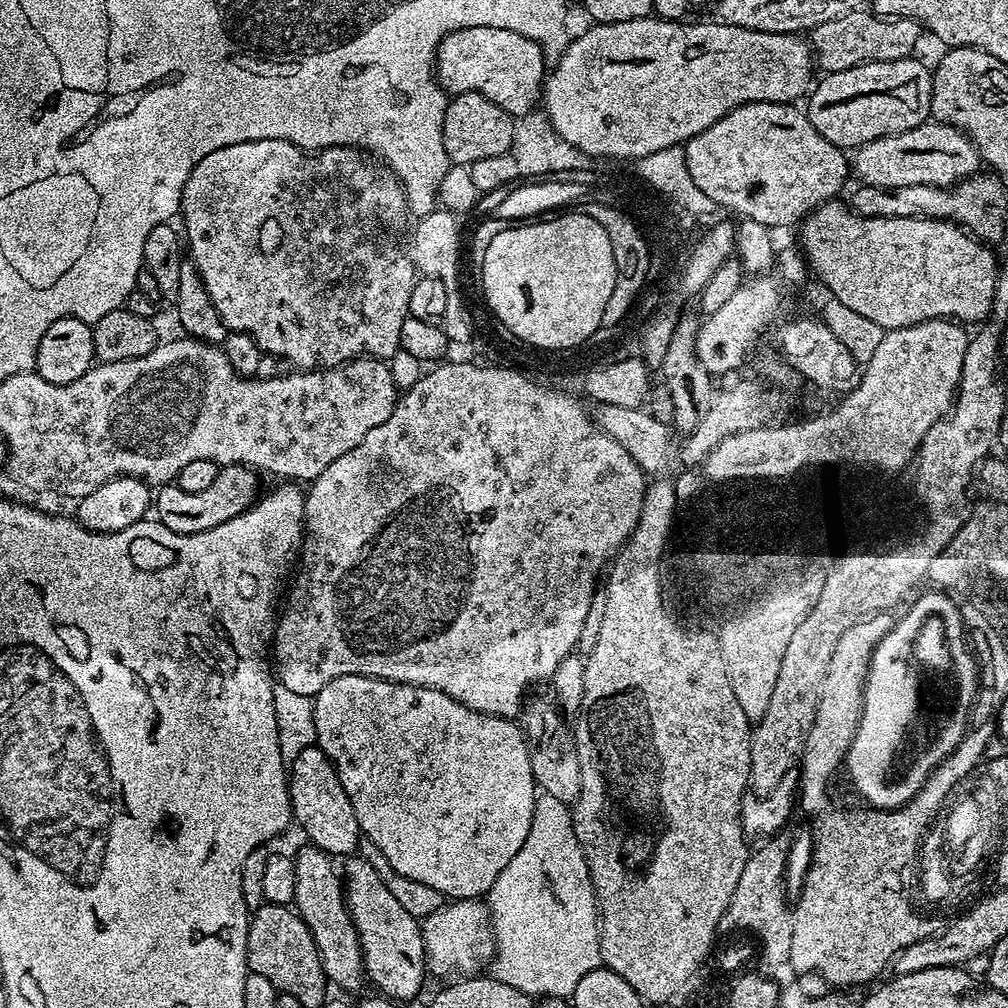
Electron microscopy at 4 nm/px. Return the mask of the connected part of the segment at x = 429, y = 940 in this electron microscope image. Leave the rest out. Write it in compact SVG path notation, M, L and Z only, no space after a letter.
M479 899L452 900L422 921L426 968L436 976L467 978L477 975L480 968L494 956L494 937L490 929L490 913Z

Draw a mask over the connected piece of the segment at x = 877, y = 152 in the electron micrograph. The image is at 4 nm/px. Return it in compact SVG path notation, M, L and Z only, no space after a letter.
M925 122L914 130L902 134L890 134L874 142L863 144L850 156L850 172L860 179L861 185L879 188L894 186L938 186L950 188L960 180L966 180L981 171L982 161L976 145L965 132L959 132L952 124Z

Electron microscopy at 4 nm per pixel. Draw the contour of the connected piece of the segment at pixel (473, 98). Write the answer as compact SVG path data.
M457 92L449 99L446 106L446 118L442 122L442 146L446 146L446 154L453 165L469 166L482 158L506 155L512 151L514 124L513 116L506 110L502 110L502 106L490 102L490 98L477 92Z

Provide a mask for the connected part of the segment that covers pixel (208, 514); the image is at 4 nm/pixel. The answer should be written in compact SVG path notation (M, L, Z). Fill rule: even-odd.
M225 464L219 469L214 483L207 490L198 490L198 494L190 494L174 482L163 485L155 493L154 512L157 512L159 523L178 534L205 532L214 526L222 526L222 522L230 522L230 518L238 518L238 514L252 507L261 491L259 479L261 477L254 468L244 464Z

